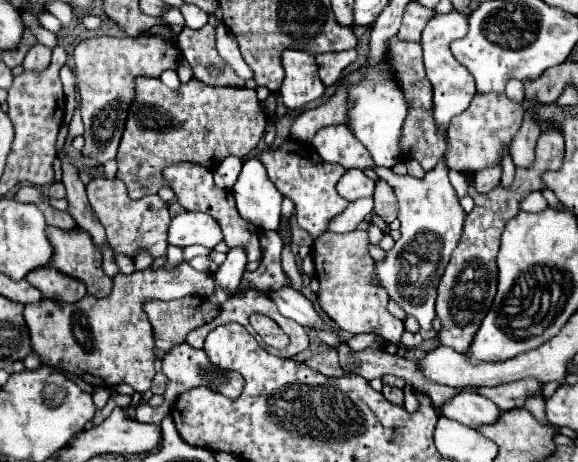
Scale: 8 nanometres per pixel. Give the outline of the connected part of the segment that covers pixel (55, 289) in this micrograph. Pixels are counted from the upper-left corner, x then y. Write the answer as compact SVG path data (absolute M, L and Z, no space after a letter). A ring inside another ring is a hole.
M47 265L47 269L33 269L25 279L37 287L43 297L63 303L75 303L87 293L87 285L83 285L83 281L63 277L63 273L59 273L53 265Z

